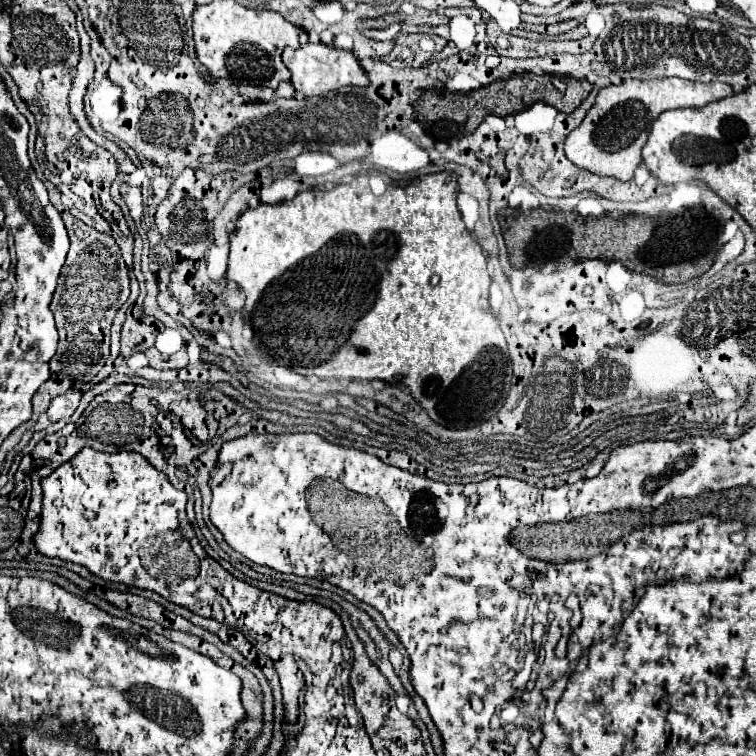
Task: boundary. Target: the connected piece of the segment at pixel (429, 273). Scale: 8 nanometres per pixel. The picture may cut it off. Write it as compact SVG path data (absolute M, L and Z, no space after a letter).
M439 172L439 174L425 174L425 176L419 176L415 180L391 180L389 176L383 174L383 180L387 182L387 190L381 194L381 196L375 196L369 188L369 174L359 174L355 176L351 182L347 184L337 184L335 188L331 190L319 190L319 188L311 188L311 190L305 190L305 192L299 192L293 200L289 202L279 202L279 204L259 204L255 208L249 208L239 220L237 220L237 226L235 230L229 234L229 242L231 242L231 252L229 252L229 268L227 268L227 278L237 282L243 290L245 290L245 322L253 328L253 342L257 344L257 348L269 358L273 360L275 364L279 366L285 366L285 368L291 368L303 376L319 376L319 378L355 378L355 380L385 380L389 384L405 384L409 386L411 390L411 396L415 398L415 402L419 402L425 412L429 414L431 420L435 420L437 424L443 424L447 428L473 428L485 420L489 420L491 416L495 416L501 406L505 404L505 398L511 390L511 380L513 380L513 364L511 364L511 358L509 358L509 350L507 350L507 340L499 328L499 318L491 312L489 308L489 286L491 286L491 276L487 272L487 256L483 252L483 248L477 244L477 240L471 236L471 232L467 232L463 220L461 220L461 212L457 208L457 180L455 180L455 174L453 172Z

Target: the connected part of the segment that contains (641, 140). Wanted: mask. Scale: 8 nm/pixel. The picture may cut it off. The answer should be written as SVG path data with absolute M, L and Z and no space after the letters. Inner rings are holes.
M683 78L623 80L617 86L601 88L583 122L567 136L565 154L575 166L597 176L631 180L635 168L643 162L643 144L647 142L651 126L661 112L675 108L699 108L731 94L735 94L733 88L723 82L701 84Z

